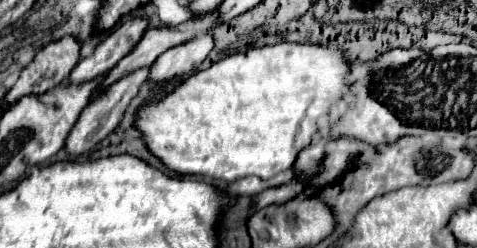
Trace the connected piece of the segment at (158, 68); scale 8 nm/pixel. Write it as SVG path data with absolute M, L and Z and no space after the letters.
M210 33L200 35L194 41L186 41L182 45L172 47L152 63L148 81L152 85L164 85L174 77L184 77L192 73L208 57L212 47L214 47L214 39Z

